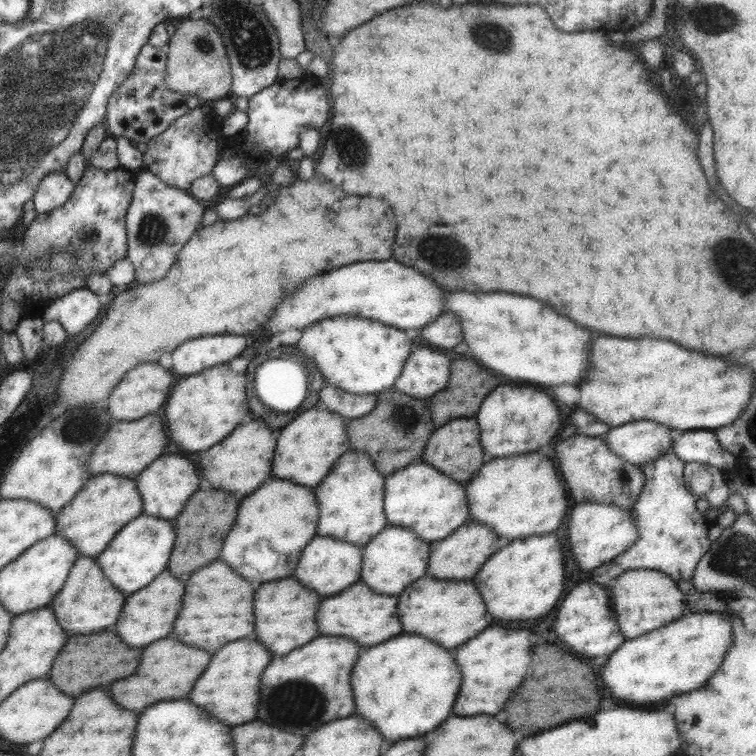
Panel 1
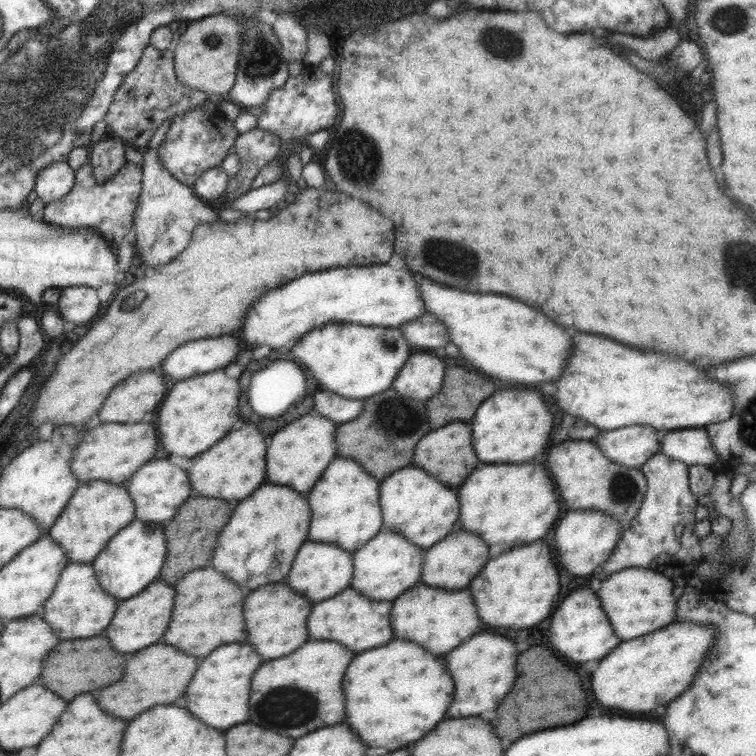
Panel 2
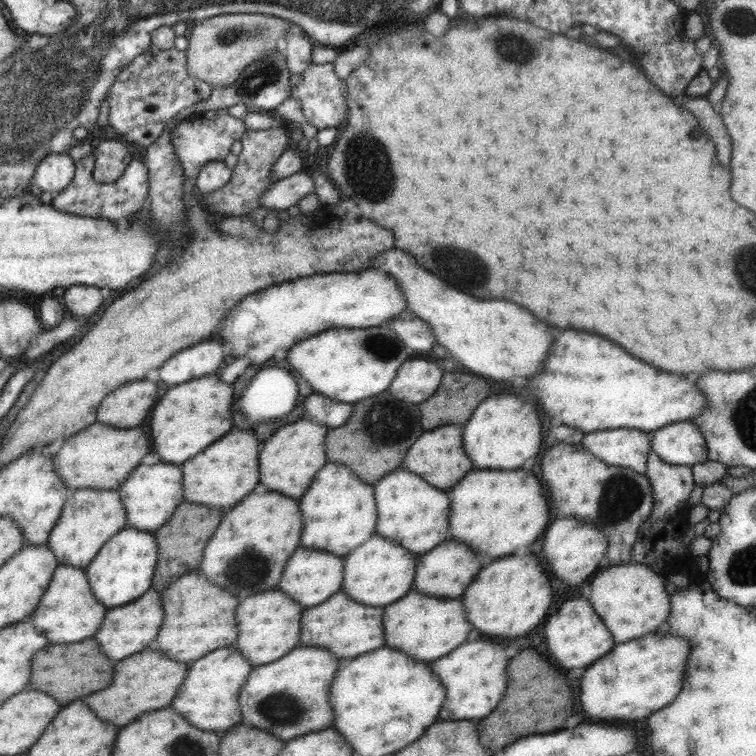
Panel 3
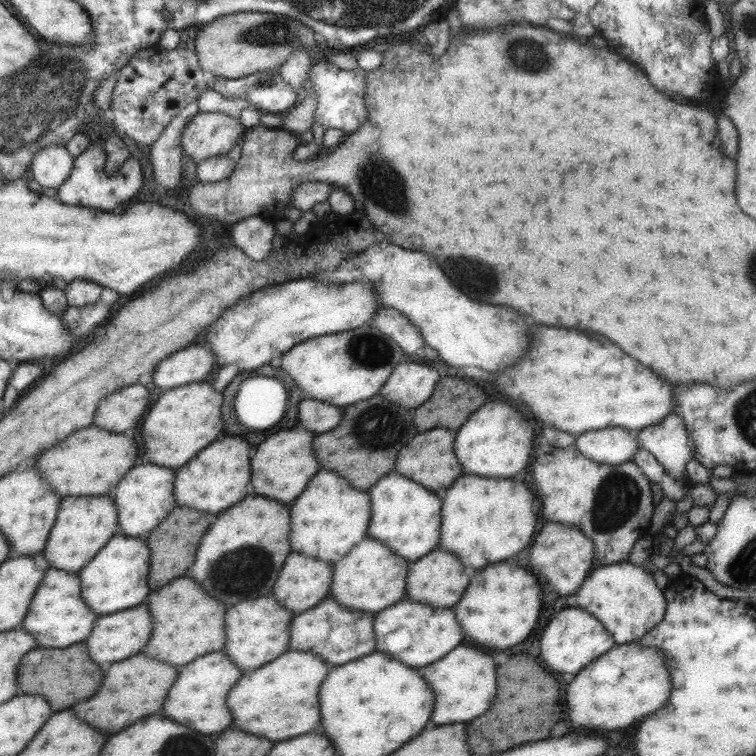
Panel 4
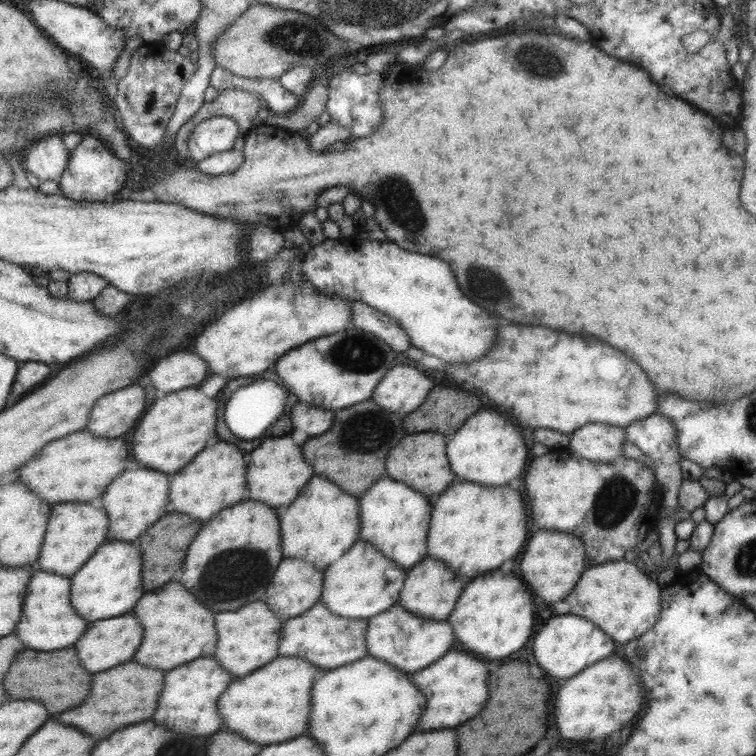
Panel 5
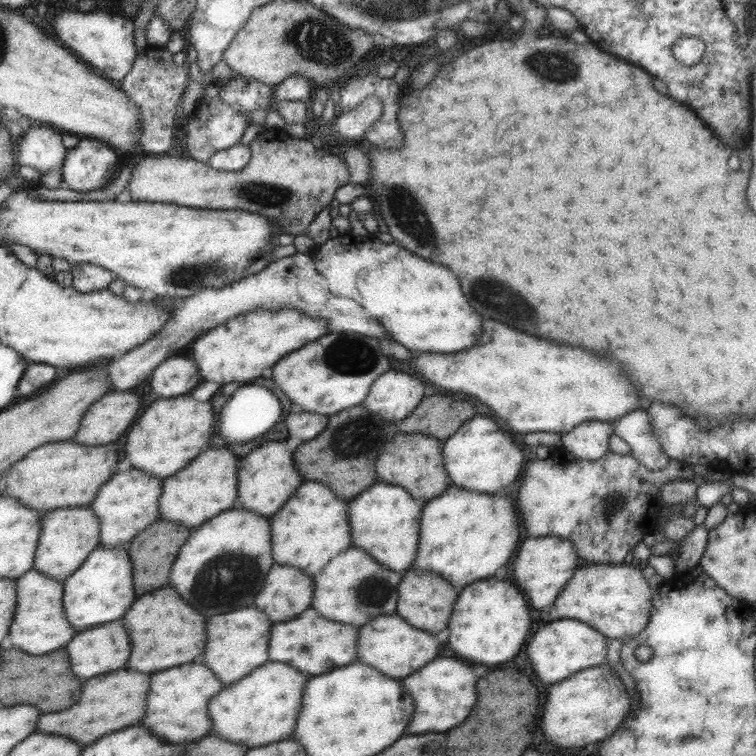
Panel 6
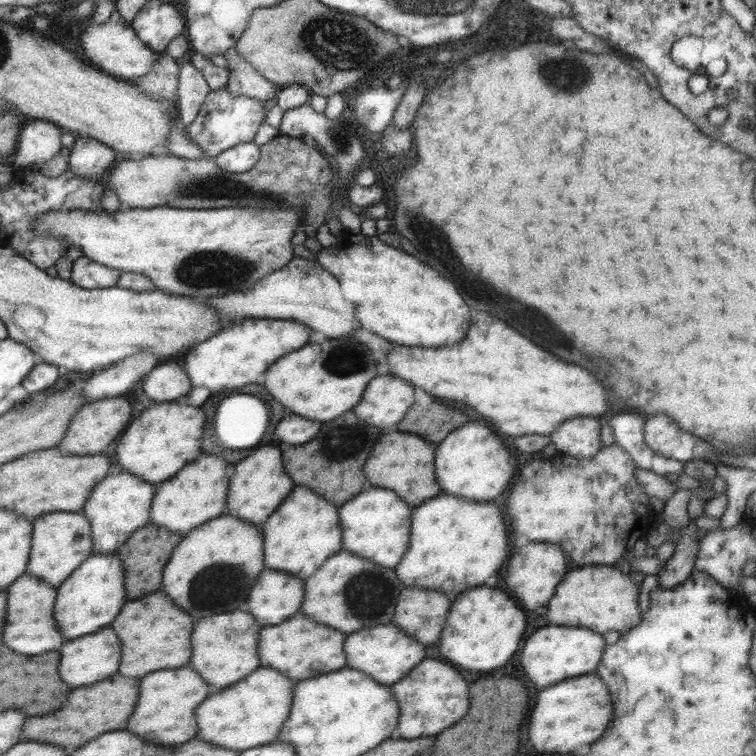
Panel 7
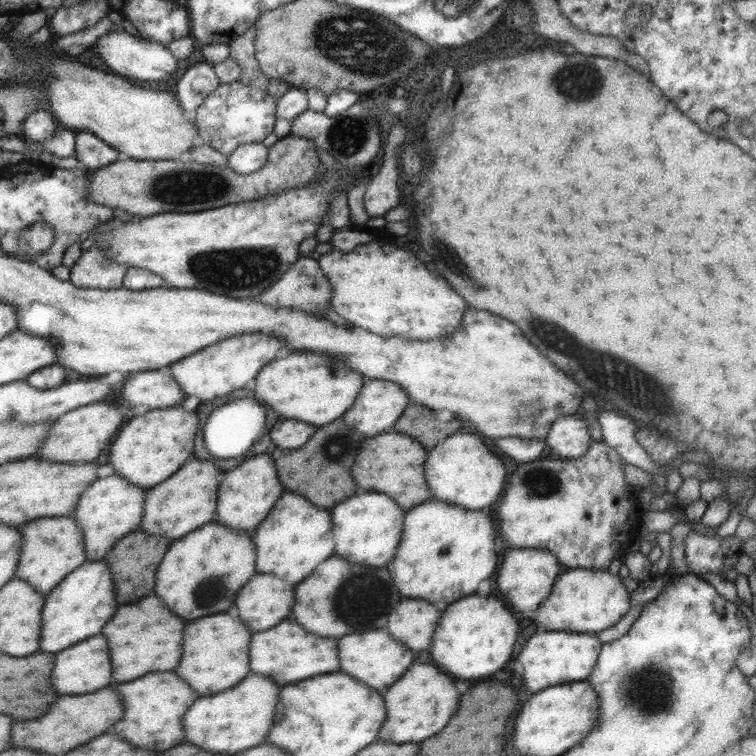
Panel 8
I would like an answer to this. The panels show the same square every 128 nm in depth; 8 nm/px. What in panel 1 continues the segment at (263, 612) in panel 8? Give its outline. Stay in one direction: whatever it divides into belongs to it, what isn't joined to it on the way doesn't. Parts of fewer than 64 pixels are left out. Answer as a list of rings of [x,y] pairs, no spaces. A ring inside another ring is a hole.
[[[315,535],[301,551],[293,576],[317,594],[333,596],[360,580],[361,563],[362,547],[340,538]]]

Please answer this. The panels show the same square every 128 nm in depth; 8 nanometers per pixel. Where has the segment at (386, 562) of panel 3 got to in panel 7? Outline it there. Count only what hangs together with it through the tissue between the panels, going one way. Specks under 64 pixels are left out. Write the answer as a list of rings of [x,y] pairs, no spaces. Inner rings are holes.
[[[341,549],[332,554],[304,581],[304,597],[300,610],[307,618],[330,626],[343,634],[360,627],[391,622],[394,606],[403,586],[394,569],[388,569],[352,552]]]

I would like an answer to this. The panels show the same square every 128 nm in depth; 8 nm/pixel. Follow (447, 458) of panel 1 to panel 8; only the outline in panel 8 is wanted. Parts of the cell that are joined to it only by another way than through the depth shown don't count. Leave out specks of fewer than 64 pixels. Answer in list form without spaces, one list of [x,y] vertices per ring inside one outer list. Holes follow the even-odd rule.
[[[383,432],[379,436],[365,437],[365,442],[355,453],[350,473],[359,491],[369,490],[388,494],[404,511],[432,498],[424,473],[428,450],[410,436]]]

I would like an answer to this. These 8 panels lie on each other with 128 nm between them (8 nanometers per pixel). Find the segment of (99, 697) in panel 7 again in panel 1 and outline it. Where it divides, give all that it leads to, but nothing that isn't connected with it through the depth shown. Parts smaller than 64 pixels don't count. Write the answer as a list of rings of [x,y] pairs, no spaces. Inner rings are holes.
[[[173,636],[157,640],[151,646],[145,646],[145,650],[141,652],[139,668],[133,676],[121,678],[121,680],[111,684],[111,698],[119,706],[123,706],[127,710],[133,710],[133,712],[141,712],[149,704],[159,702],[159,700],[187,698],[188,692],[194,687],[193,682],[205,670],[209,658],[211,658],[209,652],[187,646],[179,640],[175,640]]]

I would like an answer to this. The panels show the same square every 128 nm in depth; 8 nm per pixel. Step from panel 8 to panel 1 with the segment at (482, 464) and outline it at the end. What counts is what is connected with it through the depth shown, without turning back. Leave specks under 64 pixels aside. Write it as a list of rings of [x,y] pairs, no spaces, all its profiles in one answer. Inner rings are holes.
[[[497,386],[481,402],[474,416],[479,428],[479,442],[486,458],[519,456],[547,446],[561,426],[561,416],[553,397],[533,386]]]

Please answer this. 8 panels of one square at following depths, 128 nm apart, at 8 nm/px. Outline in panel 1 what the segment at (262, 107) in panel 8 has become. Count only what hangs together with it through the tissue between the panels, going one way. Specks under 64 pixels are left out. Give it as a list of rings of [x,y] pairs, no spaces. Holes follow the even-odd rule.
[[[197,106],[170,122],[163,132],[147,140],[138,171],[157,175],[167,186],[187,190],[196,178],[210,174],[213,165],[221,158],[219,141],[223,138],[219,133],[219,123],[213,122],[205,110]]]

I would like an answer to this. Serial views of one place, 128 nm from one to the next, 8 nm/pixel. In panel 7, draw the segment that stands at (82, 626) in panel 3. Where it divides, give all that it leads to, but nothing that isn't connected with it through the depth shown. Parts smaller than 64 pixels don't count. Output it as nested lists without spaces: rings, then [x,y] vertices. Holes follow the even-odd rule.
[[[23,573],[6,588],[6,593],[6,615],[1,642],[23,656],[55,650],[63,642],[60,626],[55,622],[53,614],[56,589],[32,574]]]

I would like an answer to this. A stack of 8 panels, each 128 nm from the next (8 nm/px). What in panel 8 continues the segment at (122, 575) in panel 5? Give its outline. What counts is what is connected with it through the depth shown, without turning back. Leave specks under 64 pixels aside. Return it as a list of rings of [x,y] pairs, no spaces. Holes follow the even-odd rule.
[[[105,561],[82,562],[72,570],[45,597],[42,609],[41,650],[59,652],[67,646],[81,642],[101,632],[102,626],[113,616],[119,603],[116,601],[112,572]]]

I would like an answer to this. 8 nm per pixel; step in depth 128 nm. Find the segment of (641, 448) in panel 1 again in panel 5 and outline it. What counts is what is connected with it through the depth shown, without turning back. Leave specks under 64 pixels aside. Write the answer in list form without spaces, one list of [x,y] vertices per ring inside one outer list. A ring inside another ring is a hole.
[[[588,423],[569,434],[567,446],[590,462],[611,463],[621,457],[626,432],[617,426]]]

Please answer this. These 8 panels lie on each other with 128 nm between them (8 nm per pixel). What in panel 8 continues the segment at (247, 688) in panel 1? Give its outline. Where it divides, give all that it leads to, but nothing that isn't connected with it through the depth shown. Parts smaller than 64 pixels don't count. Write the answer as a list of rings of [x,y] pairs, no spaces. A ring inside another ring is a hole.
[[[151,672],[133,682],[117,684],[123,700],[123,718],[113,726],[113,732],[133,746],[141,746],[145,750],[167,750],[175,744],[181,744],[185,738],[183,732],[183,714],[195,700],[198,694],[181,676],[175,672]]]

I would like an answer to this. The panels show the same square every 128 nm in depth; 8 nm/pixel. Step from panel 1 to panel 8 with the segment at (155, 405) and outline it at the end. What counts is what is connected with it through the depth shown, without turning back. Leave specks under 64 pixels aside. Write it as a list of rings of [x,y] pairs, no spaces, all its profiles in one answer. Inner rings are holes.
[[[97,402],[85,404],[77,409],[61,414],[52,424],[48,437],[44,443],[35,450],[33,457],[37,460],[53,462],[91,462],[101,454],[103,448],[110,445],[112,439],[123,426],[127,418],[123,418],[115,404]]]

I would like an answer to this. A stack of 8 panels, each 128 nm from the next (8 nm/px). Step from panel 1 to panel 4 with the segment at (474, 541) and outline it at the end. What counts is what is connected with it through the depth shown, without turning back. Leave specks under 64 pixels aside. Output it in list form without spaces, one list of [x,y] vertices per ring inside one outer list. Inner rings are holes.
[[[437,547],[425,554],[424,557],[418,558],[416,561],[410,563],[406,578],[405,598],[422,602],[435,608],[453,608],[454,604],[457,604],[457,601],[461,598],[465,587],[469,584],[471,573],[472,571],[464,567],[455,554],[451,554],[448,550]]]

